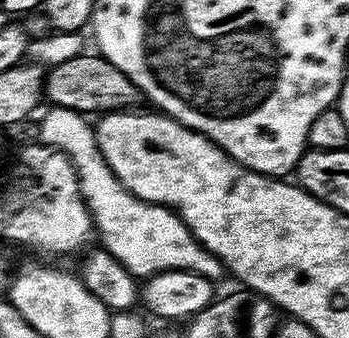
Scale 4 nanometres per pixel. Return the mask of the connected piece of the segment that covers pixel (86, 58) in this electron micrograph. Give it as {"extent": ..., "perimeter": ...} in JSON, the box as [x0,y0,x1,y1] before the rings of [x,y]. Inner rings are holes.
{"extent":[44,53,141,115],"perimeter":[[[84,53],[52,66],[45,79],[44,98],[52,105],[69,108],[84,115],[128,110],[138,106],[141,94],[136,85],[100,54]]]}

